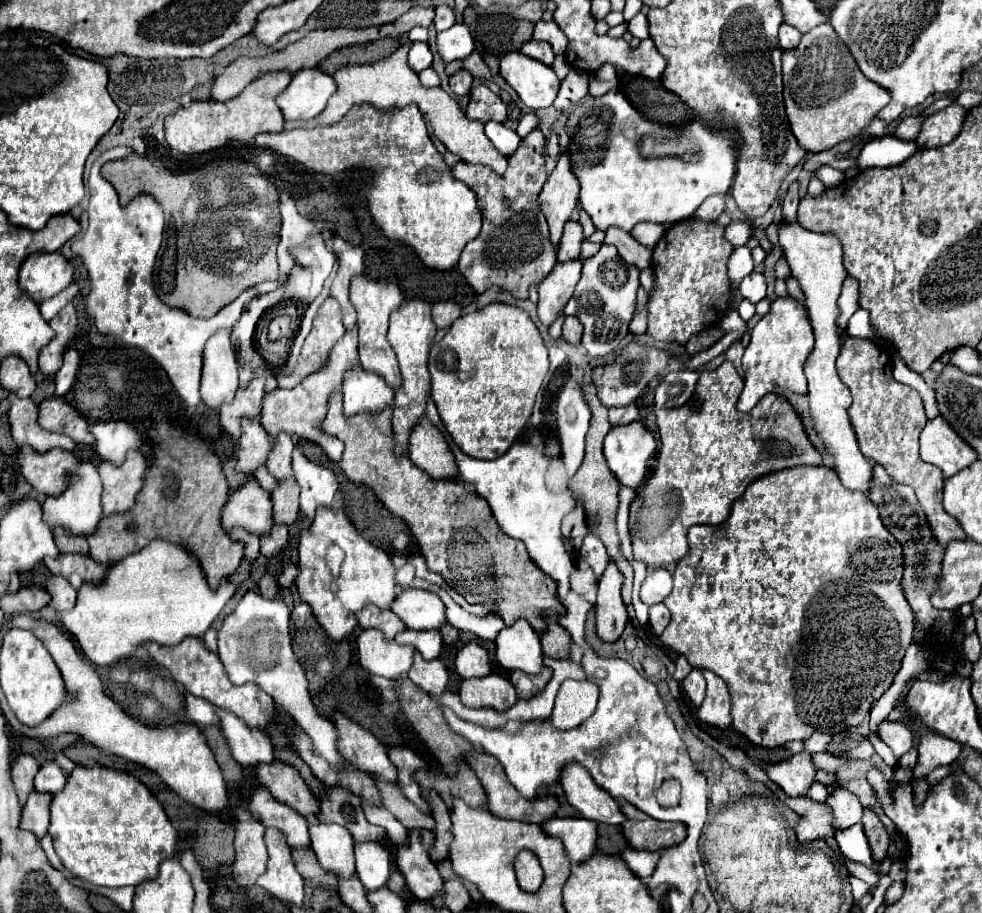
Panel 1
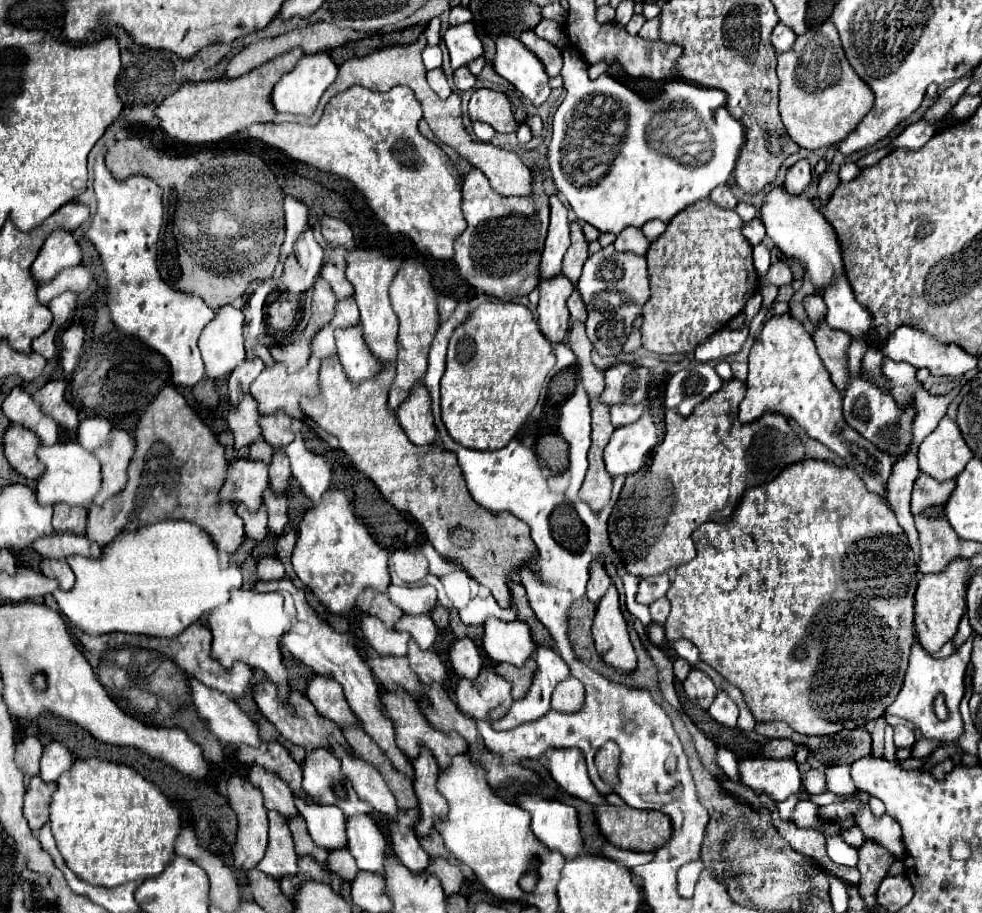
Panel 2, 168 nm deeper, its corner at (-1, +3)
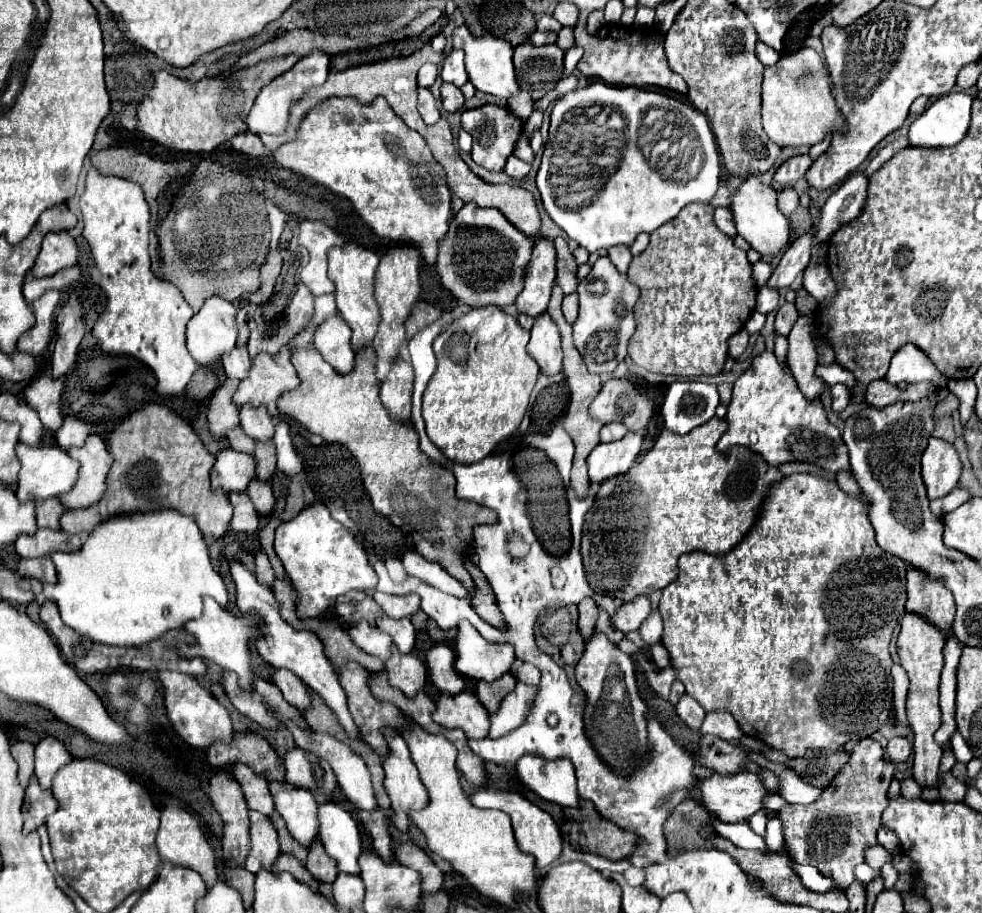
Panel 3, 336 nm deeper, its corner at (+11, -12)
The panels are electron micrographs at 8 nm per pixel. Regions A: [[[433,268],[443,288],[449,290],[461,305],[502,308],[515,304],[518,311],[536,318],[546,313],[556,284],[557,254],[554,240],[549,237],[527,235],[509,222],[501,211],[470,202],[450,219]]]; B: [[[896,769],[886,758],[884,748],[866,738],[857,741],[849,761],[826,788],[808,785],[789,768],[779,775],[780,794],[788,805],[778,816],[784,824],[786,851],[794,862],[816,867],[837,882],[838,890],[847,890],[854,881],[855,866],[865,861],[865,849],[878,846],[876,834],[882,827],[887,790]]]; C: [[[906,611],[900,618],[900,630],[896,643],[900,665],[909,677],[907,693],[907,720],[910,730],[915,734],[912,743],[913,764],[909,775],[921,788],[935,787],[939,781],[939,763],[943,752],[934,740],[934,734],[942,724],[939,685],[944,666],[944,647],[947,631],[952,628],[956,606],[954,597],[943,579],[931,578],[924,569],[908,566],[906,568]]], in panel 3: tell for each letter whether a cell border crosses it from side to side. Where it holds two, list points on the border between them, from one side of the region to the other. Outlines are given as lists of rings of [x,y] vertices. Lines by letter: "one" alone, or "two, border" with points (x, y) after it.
A: two, border (535, 237), (530, 258), (524, 270), (523, 288), (514, 300), (514, 303)
B: two, border (825, 788), (823, 794), (813, 802), (803, 805), (788, 804)
C: two, border (906, 610), (919, 612), (945, 633)

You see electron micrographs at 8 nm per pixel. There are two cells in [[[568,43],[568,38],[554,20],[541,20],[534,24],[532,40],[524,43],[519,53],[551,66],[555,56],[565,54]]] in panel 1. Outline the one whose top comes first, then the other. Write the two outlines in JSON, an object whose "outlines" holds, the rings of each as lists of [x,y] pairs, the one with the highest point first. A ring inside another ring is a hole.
{"outlines":[[[[541,20],[535,23],[532,40],[550,43],[555,56],[565,54],[569,43],[568,38],[566,38],[566,35],[564,35],[564,32],[560,30],[560,27],[556,25],[554,20]]],[[[527,41],[521,47],[519,53],[527,57],[532,57],[532,59],[537,59],[537,61],[541,61],[541,63],[548,66],[551,66],[555,60],[552,46],[545,41]]]]}

